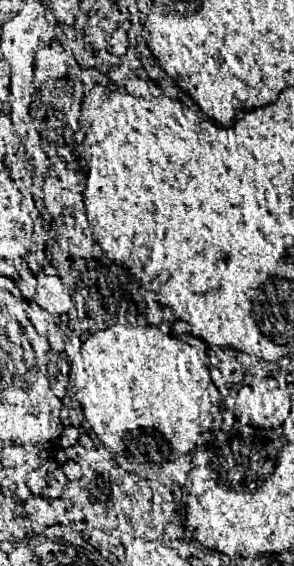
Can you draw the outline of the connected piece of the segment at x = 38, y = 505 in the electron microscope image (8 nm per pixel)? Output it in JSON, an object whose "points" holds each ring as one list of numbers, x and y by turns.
{"points":[[30,495,30,497,24,501,24,511,26,511,26,515,28,515,32,521,36,521,36,523,40,523,40,525,52,525,52,523,56,523,54,509,52,509,50,501,44,499,44,497,34,497,34,495]]}

